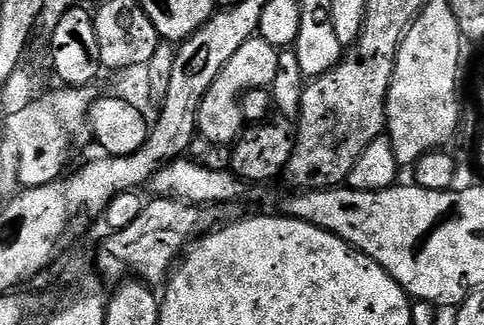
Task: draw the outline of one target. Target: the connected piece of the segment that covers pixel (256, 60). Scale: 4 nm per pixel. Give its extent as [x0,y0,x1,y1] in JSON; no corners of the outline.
[197,38,280,145]

